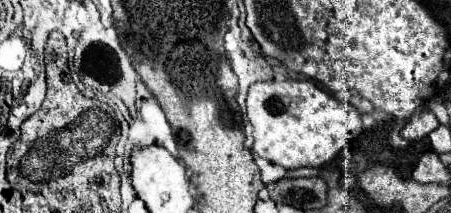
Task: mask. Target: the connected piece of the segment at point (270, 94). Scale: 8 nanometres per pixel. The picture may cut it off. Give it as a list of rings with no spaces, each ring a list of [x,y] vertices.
[[[312,80],[256,82],[250,86],[246,108],[248,120],[254,128],[252,152],[284,166],[286,170],[296,170],[302,166],[320,168],[362,132],[360,112],[324,92]]]

